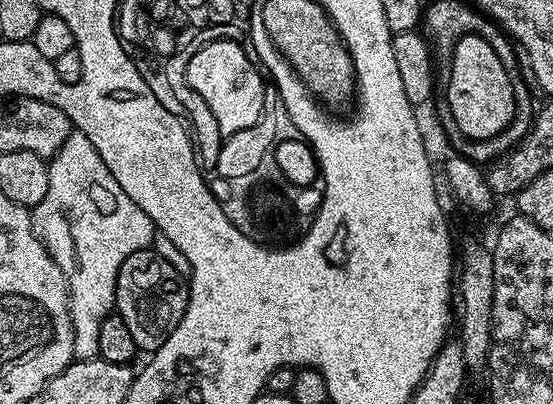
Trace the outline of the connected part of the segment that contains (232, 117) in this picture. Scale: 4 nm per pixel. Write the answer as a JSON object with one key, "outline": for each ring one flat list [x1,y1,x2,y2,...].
{"outline":[[229,43,209,46,190,64,189,75,193,86,208,100,221,126,230,133,237,128,254,128,261,106,261,86,254,75,250,54]]}

